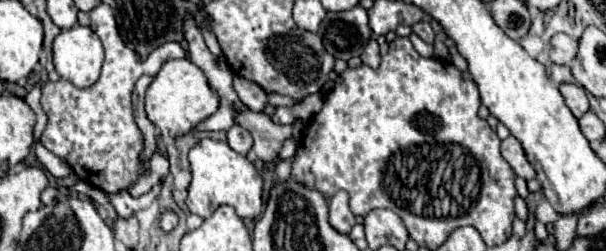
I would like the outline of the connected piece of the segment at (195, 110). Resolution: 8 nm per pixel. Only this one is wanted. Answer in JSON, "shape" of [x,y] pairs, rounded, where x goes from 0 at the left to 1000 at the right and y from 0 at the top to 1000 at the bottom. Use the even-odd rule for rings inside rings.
{"shape":[[[310,231],[271,247],[241,367],[241,454],[248,486],[264,510],[271,550],[294,550],[310,534],[327,486],[333,486],[340,462],[350,462],[360,438],[360,414],[363,398],[353,382],[353,359],[347,351],[337,287]]]}

